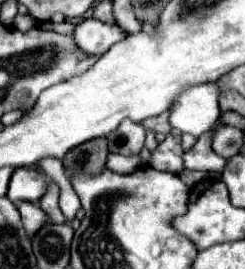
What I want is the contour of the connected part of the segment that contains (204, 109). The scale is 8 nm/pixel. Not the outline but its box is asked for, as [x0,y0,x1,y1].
[170,83,220,137]

